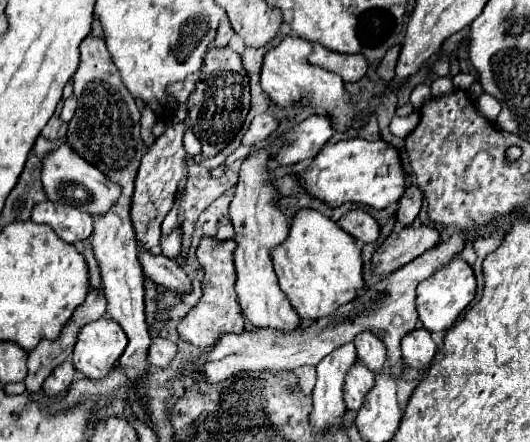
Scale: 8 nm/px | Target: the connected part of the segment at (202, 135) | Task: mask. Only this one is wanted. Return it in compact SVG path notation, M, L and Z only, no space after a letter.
M214 47L204 55L204 65L196 89L188 97L188 119L194 135L202 143L202 157L218 155L242 129L250 111L250 83L240 55L230 47Z

